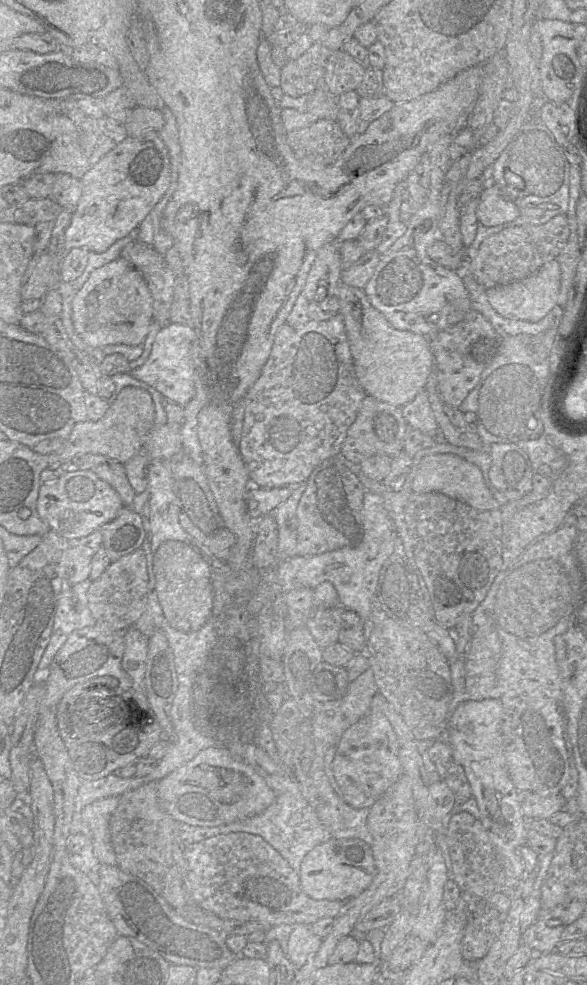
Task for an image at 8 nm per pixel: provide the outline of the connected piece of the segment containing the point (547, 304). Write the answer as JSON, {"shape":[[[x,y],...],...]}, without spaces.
{"shape":[[[556,260],[549,261],[530,276],[506,285],[485,290],[491,307],[502,317],[535,323],[556,305],[560,289],[560,269]]]}

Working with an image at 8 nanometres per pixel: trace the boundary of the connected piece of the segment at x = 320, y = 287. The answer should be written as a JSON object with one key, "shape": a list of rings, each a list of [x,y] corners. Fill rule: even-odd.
{"shape":[[[335,241],[318,250],[301,294],[317,304],[325,297],[339,298],[340,276],[340,255]]]}

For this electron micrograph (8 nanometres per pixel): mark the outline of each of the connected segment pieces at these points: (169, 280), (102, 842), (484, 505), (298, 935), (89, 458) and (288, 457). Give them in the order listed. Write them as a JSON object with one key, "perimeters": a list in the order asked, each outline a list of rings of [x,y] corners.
{"perimeters":[[[[136,240],[122,249],[120,257],[137,269],[146,281],[152,296],[152,321],[161,327],[170,323],[176,276],[167,267],[165,259],[151,246]]],[[[107,797],[85,806],[82,818],[88,824],[94,854],[101,864],[116,865],[111,845],[109,821],[118,805],[119,797]]],[[[450,453],[426,455],[419,463],[412,481],[413,493],[440,492],[480,511],[500,509],[485,483],[481,469],[461,457]]],[[[294,924],[287,943],[287,956],[296,968],[303,966],[319,949],[323,938],[315,935],[307,924]]],[[[86,454],[86,469],[110,484],[119,494],[124,506],[130,506],[135,496],[125,472],[124,465],[101,454]]],[[[339,314],[325,321],[309,320],[302,326],[280,326],[259,378],[243,397],[244,418],[237,442],[251,485],[274,488],[306,481],[312,470],[329,457],[339,455],[349,426],[367,396],[355,373],[343,320]]]]}

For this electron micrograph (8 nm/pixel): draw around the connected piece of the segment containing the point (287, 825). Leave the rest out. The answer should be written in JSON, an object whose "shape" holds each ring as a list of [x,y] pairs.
{"shape":[[[290,773],[268,775],[265,778],[274,791],[276,799],[260,814],[218,826],[202,827],[177,822],[176,840],[185,845],[202,841],[206,838],[230,832],[246,832],[262,837],[289,863],[293,870],[299,871],[303,858],[317,845],[327,841],[329,833],[322,824],[316,811],[302,795],[299,784]]]}

